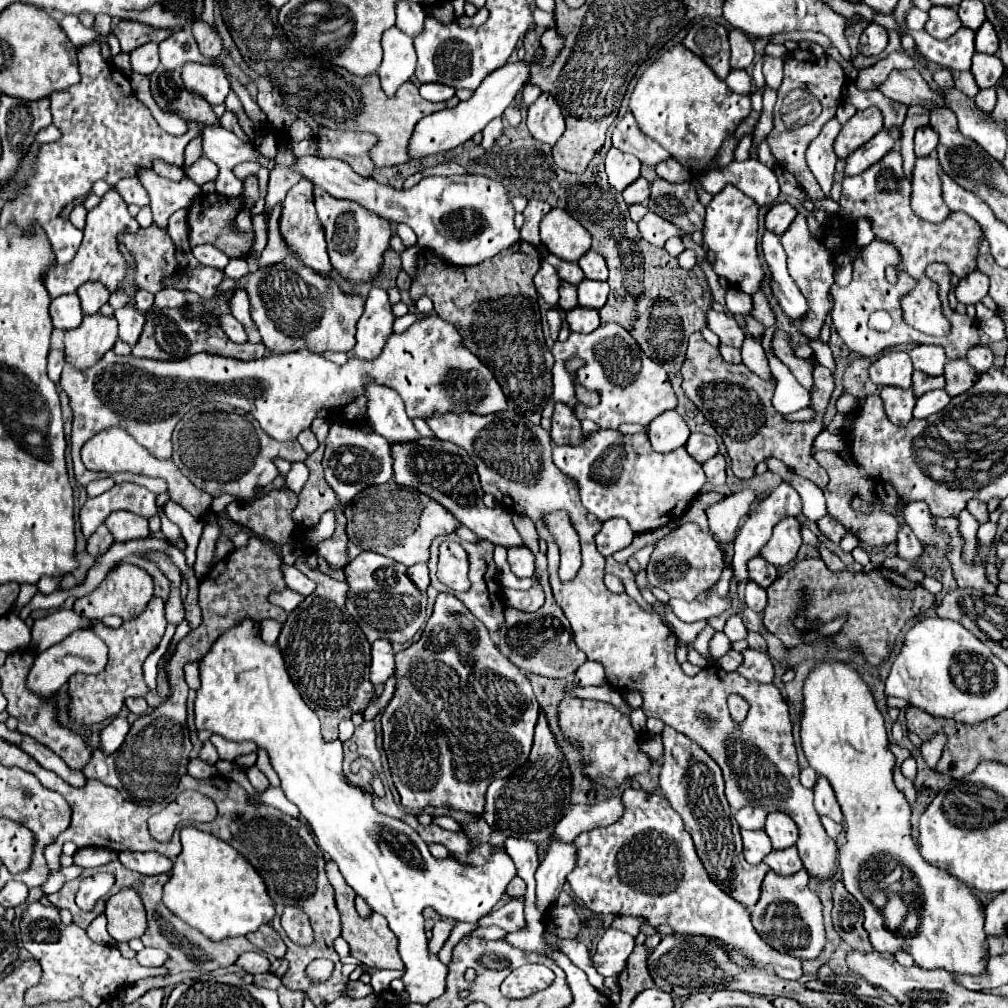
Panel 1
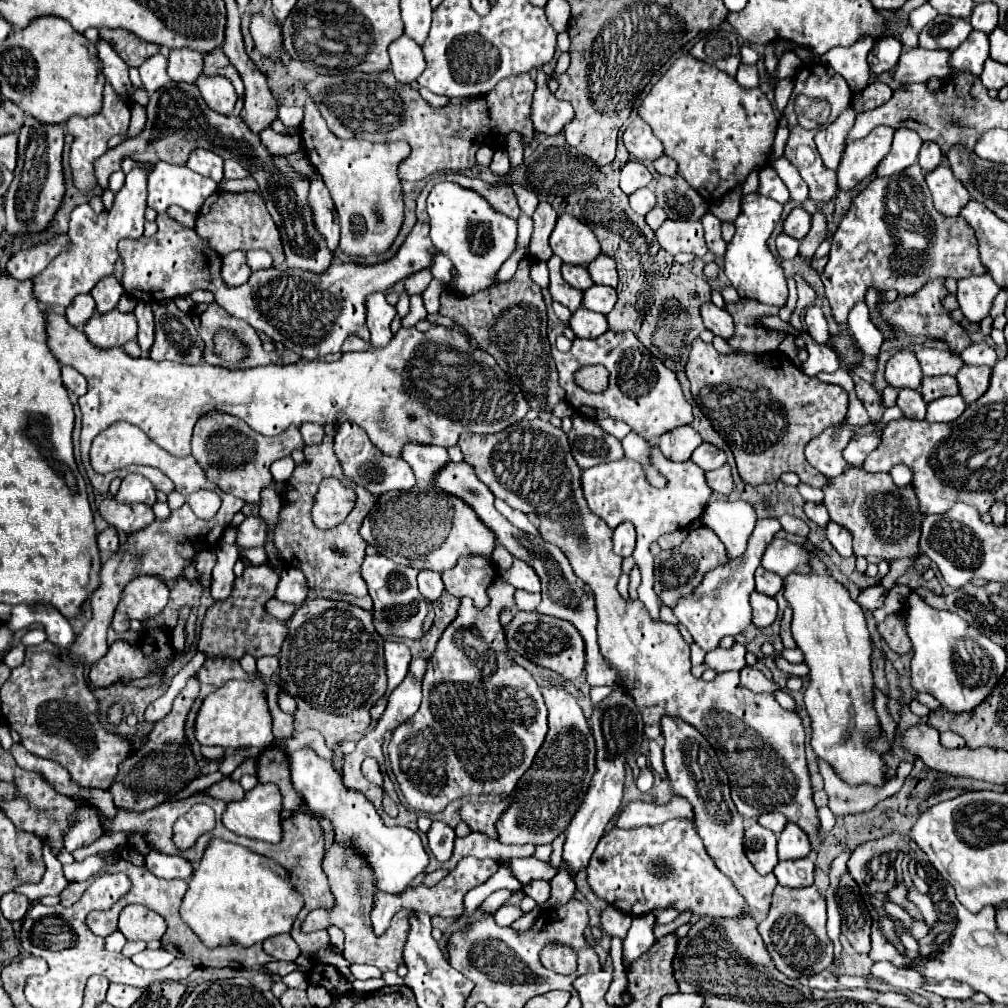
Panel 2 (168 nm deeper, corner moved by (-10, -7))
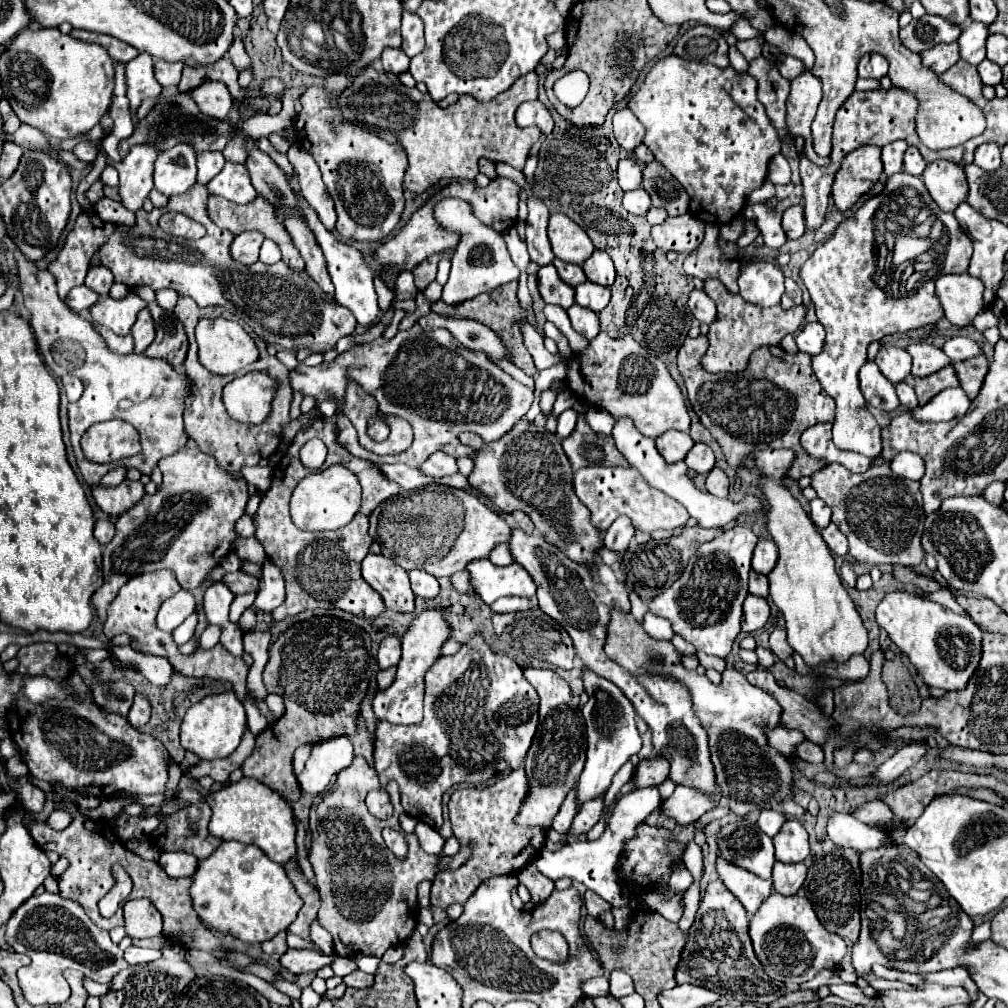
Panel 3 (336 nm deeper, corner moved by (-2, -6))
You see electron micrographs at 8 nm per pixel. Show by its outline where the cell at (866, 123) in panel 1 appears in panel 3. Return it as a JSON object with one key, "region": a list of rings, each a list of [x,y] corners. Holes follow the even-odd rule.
{"region":[[[864,145],[850,153],[844,161],[840,171],[836,173],[832,185],[832,199],[840,213],[848,211],[864,193],[868,193],[874,183],[880,179],[882,173],[882,159],[880,147]]]}

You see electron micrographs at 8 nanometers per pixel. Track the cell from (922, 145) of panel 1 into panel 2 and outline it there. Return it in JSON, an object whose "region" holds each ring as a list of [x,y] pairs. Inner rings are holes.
{"region":[[[924,142],[918,154],[918,164],[924,172],[934,170],[942,162],[942,150],[936,142]]]}

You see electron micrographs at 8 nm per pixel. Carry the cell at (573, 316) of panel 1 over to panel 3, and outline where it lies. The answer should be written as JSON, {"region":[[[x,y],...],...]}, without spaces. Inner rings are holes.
{"region":[[[574,305],[574,307],[568,309],[568,315],[570,315],[570,321],[572,321],[574,331],[582,333],[584,337],[594,339],[594,337],[600,333],[598,315],[596,315],[592,309],[586,309],[586,307],[580,307],[580,305]]]}

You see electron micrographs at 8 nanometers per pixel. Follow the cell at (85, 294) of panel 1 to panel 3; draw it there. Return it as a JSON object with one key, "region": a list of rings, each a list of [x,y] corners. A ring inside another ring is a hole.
{"region":[[[98,265],[98,267],[90,267],[88,269],[84,285],[90,287],[90,289],[94,289],[94,291],[98,291],[98,295],[104,297],[104,295],[108,295],[112,283],[114,283],[112,271],[108,267],[104,267],[104,265]]]}

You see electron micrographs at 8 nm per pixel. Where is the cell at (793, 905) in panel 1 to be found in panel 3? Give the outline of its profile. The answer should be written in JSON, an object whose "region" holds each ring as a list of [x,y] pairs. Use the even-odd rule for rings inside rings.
{"region":[[[772,893],[770,899],[762,903],[758,913],[750,921],[750,937],[754,945],[754,953],[762,963],[766,975],[772,981],[802,985],[814,979],[822,969],[834,971],[842,957],[848,953],[848,945],[836,933],[824,929],[818,921],[810,901],[800,895],[782,897],[780,893]]]}

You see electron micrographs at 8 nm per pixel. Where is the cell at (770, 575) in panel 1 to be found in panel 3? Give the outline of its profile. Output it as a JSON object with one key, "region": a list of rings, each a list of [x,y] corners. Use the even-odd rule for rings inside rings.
{"region":[[[750,571],[750,593],[756,597],[768,597],[768,577],[756,571]]]}

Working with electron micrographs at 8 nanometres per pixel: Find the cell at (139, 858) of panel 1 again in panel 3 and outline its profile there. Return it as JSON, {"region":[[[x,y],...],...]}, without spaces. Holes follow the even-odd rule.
{"region":[[[164,851],[160,857],[160,865],[170,877],[192,877],[198,869],[198,859],[182,851]]]}

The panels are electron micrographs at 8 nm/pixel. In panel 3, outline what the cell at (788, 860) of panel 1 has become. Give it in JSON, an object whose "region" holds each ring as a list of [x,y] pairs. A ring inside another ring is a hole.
{"region":[[[776,861],[772,869],[772,881],[774,881],[774,891],[782,895],[796,895],[798,889],[802,887],[806,879],[806,865],[804,863],[794,863],[786,865]]]}

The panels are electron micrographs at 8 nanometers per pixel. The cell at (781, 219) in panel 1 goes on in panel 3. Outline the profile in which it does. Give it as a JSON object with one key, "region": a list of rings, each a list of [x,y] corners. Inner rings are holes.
{"region":[[[800,205],[796,207],[788,207],[784,211],[784,217],[782,217],[782,227],[788,235],[788,239],[798,239],[804,235],[806,231],[806,223],[804,223],[804,209]]]}

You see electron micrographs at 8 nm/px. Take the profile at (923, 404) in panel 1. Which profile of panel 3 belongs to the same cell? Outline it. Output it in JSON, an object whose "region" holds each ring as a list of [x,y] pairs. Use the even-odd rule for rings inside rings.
{"region":[[[948,387],[928,401],[924,407],[916,407],[912,411],[914,419],[920,421],[950,421],[956,417],[964,417],[970,407],[970,399],[962,387]]]}

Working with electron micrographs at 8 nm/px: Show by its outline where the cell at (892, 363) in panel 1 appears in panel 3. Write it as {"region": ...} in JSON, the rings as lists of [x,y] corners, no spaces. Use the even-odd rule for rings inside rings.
{"region":[[[880,347],[880,351],[878,351],[874,361],[876,361],[878,369],[886,375],[886,379],[892,381],[894,385],[904,381],[910,375],[912,357],[908,355],[906,349],[900,349],[900,347]]]}

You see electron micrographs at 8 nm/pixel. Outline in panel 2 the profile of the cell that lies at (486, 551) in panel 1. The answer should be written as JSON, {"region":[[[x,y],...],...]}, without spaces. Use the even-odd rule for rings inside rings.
{"region":[[[480,554],[460,556],[456,566],[442,572],[442,580],[446,592],[456,598],[470,596],[476,608],[486,608],[490,604],[490,596],[486,594],[488,586],[496,580],[498,572],[490,558]]]}

